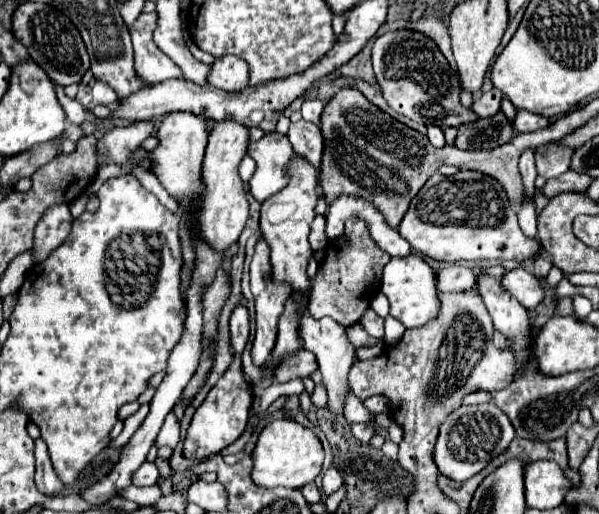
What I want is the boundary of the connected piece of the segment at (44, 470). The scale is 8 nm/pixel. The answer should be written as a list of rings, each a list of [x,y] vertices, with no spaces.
[[[36,439],[36,485],[44,495],[58,495],[62,491],[62,481],[50,463],[48,447],[42,439]]]

